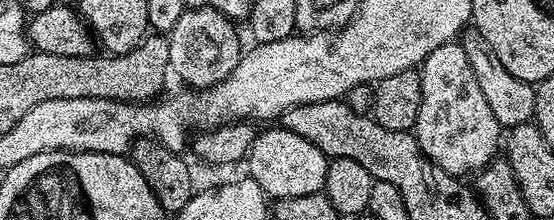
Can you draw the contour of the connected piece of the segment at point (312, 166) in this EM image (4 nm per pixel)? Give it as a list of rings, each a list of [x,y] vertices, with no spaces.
[[[268,126],[265,128],[268,128],[265,132],[263,130],[257,131],[246,157],[247,175],[254,182],[258,182],[258,186],[263,190],[265,197],[277,201],[282,198],[302,198],[306,194],[323,192],[330,157],[322,150],[318,150],[318,146],[314,146],[314,142],[306,142],[306,138],[302,138],[302,134],[294,134],[282,126]]]

